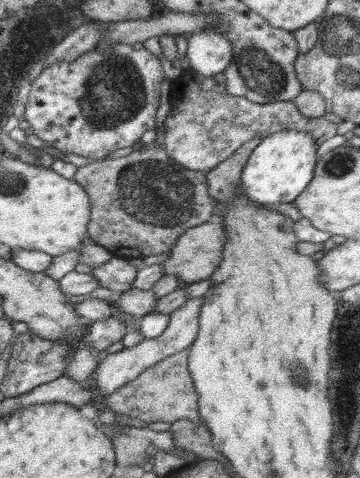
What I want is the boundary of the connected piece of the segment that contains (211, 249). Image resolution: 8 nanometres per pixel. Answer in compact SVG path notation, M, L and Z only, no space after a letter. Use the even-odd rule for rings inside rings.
M218 219L188 228L170 250L172 256L160 263L164 267L164 274L178 275L180 280L186 283L197 283L208 279L212 272L218 268L218 264L223 261L223 251L227 240L226 227L224 226L223 222Z

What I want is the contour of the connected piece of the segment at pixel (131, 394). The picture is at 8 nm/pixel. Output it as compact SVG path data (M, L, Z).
M188 349L172 354L158 364L146 368L138 378L124 384L104 397L102 406L110 408L118 414L125 415L132 420L142 422L176 422L178 420L190 420L194 424L200 422L198 413L198 393L188 370Z

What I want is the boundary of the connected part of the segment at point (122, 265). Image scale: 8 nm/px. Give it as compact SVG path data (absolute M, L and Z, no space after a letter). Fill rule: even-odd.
M112 257L104 266L92 267L92 274L99 280L100 287L109 288L117 294L134 288L139 269L137 262Z

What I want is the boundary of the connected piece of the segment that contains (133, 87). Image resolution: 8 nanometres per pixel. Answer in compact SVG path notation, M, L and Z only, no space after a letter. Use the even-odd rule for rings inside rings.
M106 46L72 62L44 68L31 84L22 118L30 123L38 138L64 154L104 159L114 150L132 146L146 130L155 129L160 83L164 79L160 59L146 48Z

